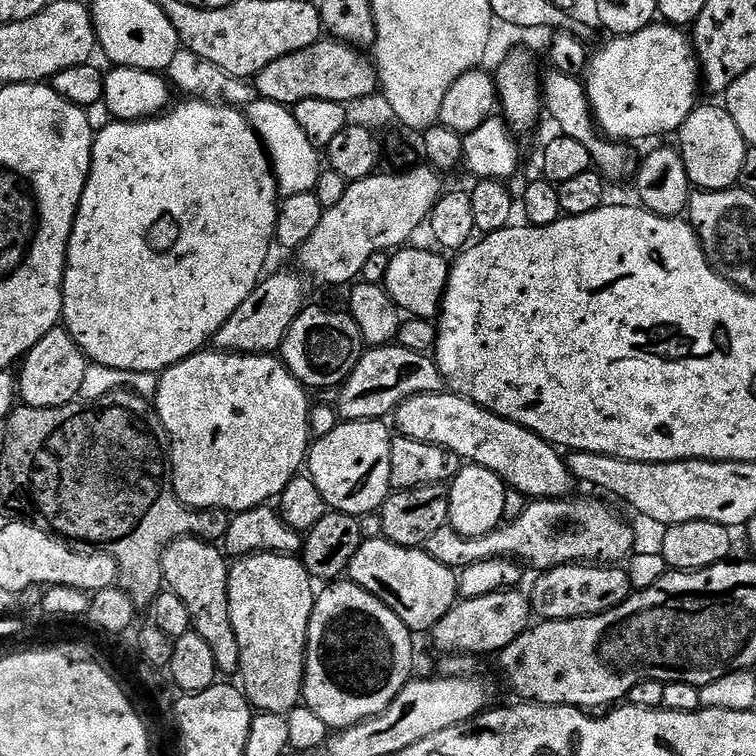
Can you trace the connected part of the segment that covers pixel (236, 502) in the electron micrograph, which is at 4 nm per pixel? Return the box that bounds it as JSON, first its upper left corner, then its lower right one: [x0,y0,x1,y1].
[154,350,310,514]

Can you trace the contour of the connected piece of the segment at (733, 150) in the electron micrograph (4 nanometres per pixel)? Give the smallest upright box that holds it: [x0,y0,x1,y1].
[678,106,750,191]

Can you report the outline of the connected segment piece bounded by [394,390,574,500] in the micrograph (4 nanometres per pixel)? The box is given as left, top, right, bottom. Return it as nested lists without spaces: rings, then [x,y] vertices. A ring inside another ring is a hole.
[[[448,390],[415,396],[399,404],[394,413],[395,420],[397,428],[395,431],[399,435],[414,438],[418,442],[430,442],[434,446],[442,446],[458,454],[461,461],[477,464],[498,474],[498,478],[502,478],[508,488],[518,490],[524,496],[537,500],[563,500],[573,495],[572,471],[568,468],[567,459],[553,445],[538,434],[478,406],[464,396],[457,396]]]

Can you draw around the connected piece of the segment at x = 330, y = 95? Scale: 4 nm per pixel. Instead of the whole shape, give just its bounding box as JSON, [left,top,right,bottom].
[254,38,377,105]

